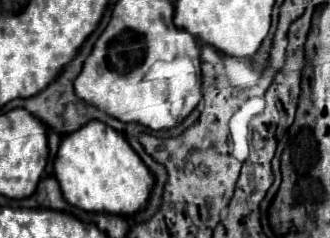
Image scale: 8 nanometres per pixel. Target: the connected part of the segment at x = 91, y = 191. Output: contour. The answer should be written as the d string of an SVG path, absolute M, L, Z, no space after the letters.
M90 121L62 139L54 159L54 173L64 199L82 211L94 213L132 215L146 205L154 185L148 167L124 135L102 121Z

